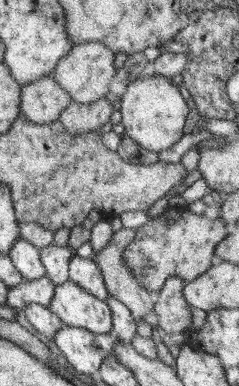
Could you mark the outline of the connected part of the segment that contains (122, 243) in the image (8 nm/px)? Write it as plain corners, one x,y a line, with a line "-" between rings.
124,227
115,231
107,245
92,257
100,267
107,292
131,310
136,322
145,319
155,306
149,292
134,278
123,257
124,249
132,242
137,230

